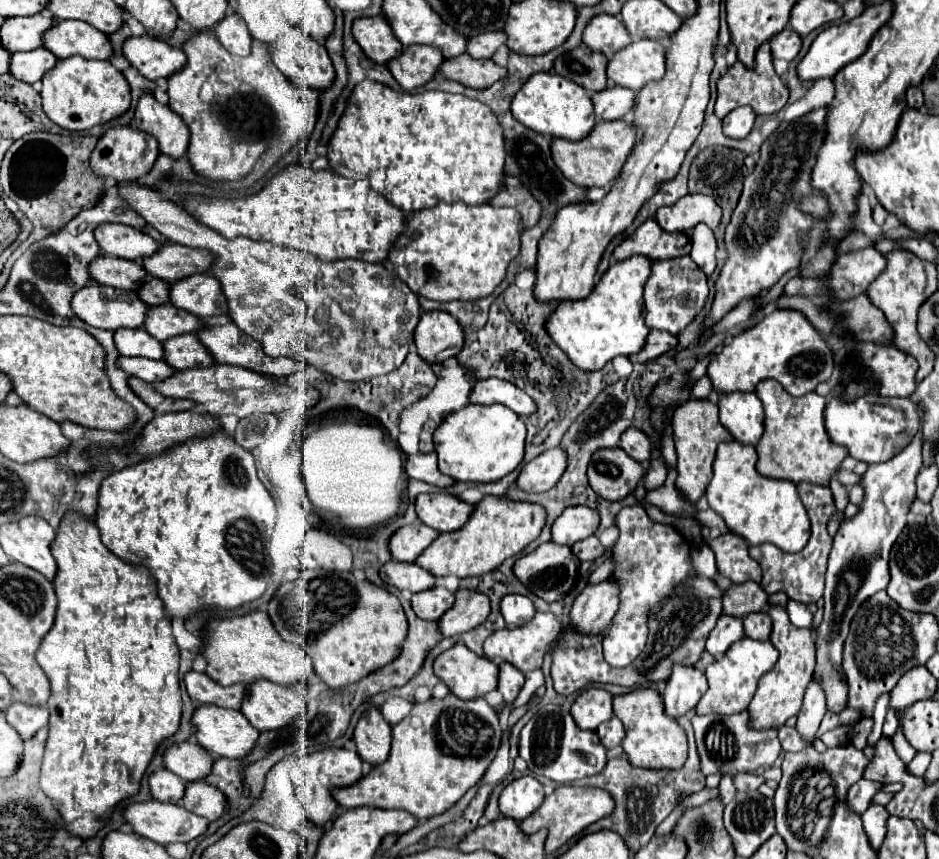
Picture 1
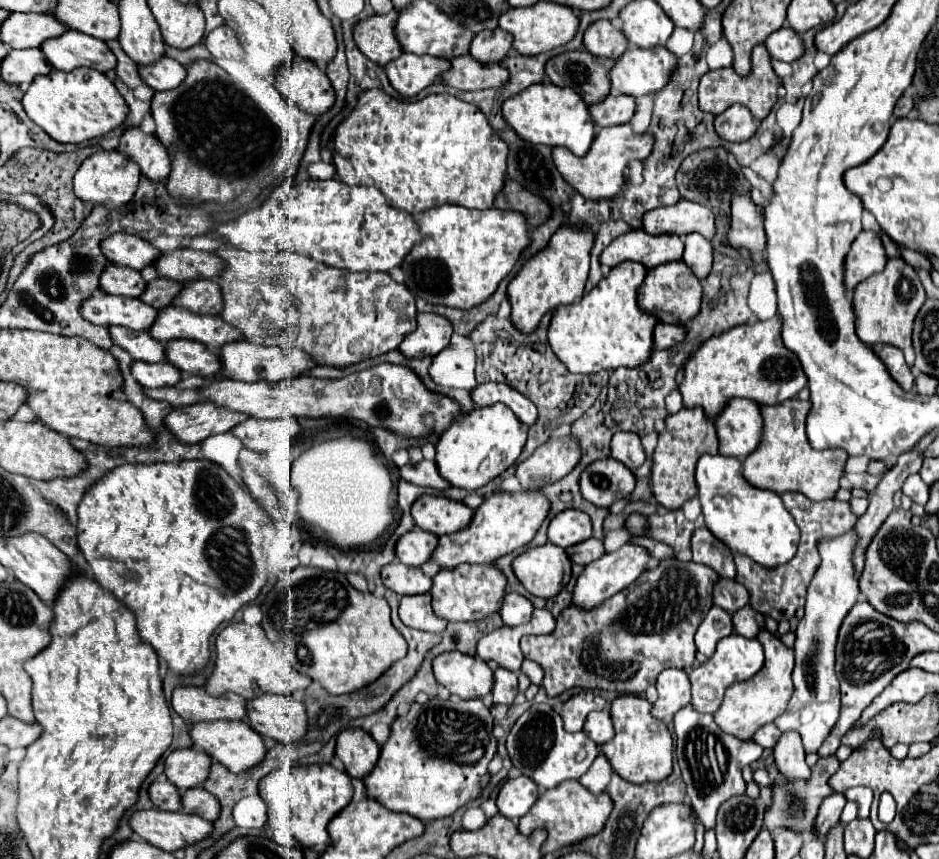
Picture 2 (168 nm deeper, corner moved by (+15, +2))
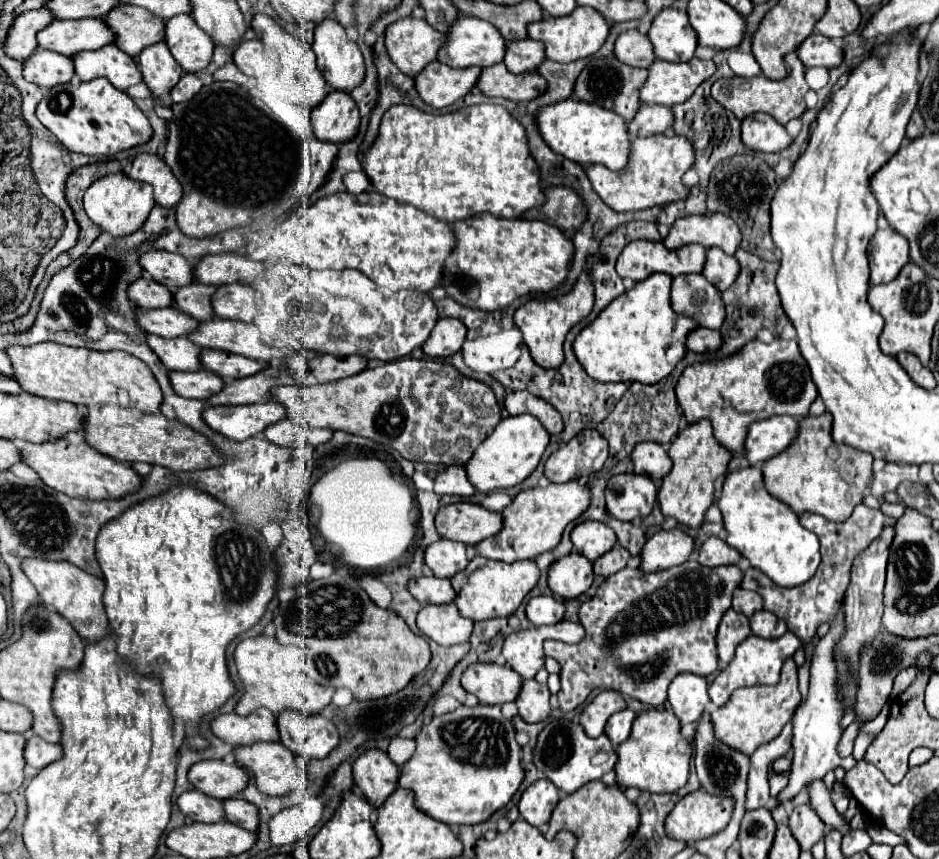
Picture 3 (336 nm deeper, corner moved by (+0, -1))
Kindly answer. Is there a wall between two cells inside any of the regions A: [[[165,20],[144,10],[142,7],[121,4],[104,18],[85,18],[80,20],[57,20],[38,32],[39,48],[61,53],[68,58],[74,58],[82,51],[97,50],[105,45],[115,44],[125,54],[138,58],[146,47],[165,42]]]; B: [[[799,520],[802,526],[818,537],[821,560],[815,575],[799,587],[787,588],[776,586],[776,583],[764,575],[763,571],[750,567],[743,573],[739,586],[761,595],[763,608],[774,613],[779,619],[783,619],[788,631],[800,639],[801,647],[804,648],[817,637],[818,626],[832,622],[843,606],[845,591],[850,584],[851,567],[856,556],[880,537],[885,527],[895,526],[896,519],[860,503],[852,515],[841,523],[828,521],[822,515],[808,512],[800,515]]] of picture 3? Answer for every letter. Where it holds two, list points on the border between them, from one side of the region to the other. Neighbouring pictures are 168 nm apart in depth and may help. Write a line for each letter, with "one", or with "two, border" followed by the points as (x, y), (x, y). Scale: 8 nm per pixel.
A: two, border (103, 18), (103, 21), (114, 35), (115, 43)
B: one

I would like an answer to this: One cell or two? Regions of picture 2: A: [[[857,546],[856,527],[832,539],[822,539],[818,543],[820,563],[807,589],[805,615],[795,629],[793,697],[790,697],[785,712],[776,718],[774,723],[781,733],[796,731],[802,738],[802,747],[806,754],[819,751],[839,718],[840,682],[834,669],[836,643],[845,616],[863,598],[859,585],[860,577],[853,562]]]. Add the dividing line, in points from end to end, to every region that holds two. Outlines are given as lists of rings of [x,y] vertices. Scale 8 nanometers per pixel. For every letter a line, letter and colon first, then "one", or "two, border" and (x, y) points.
A: one

